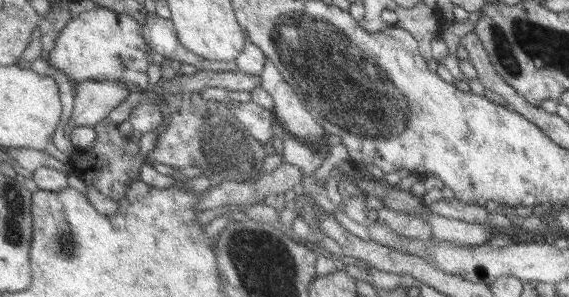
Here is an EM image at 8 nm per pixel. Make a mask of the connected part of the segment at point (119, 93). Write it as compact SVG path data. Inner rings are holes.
M90 80L79 83L75 91L73 111L66 125L71 129L85 126L91 130L96 124L104 122L128 95L130 90L118 82Z

